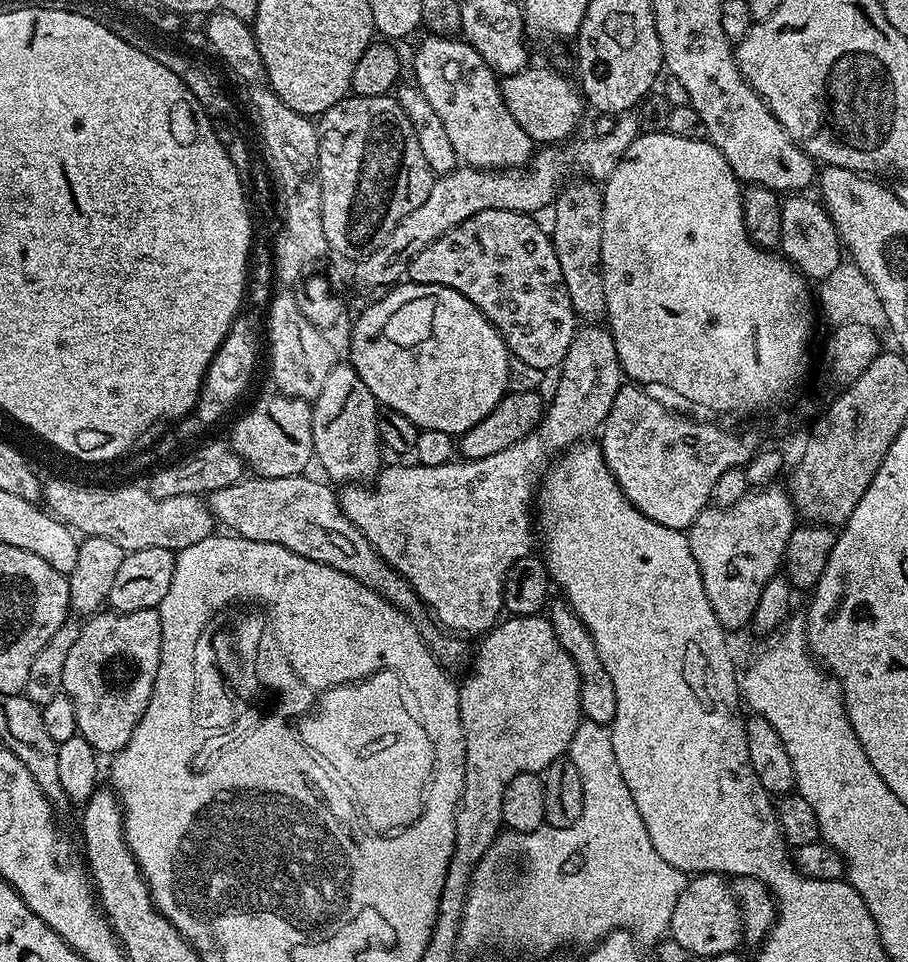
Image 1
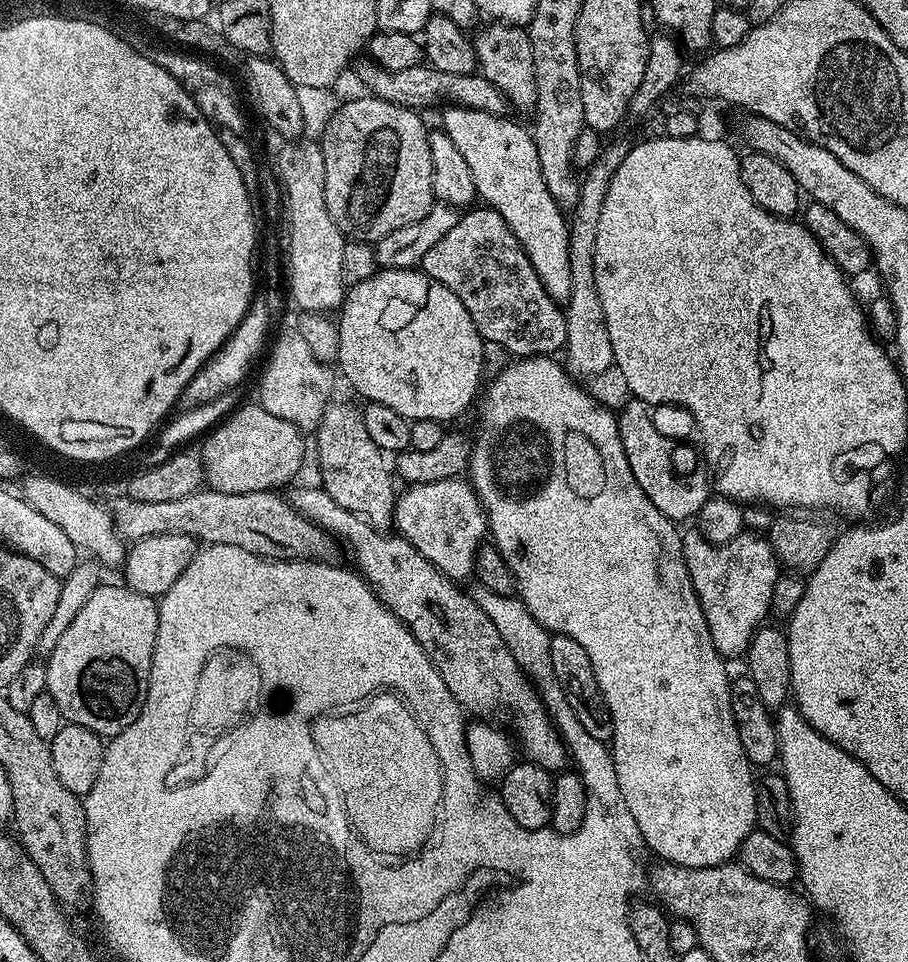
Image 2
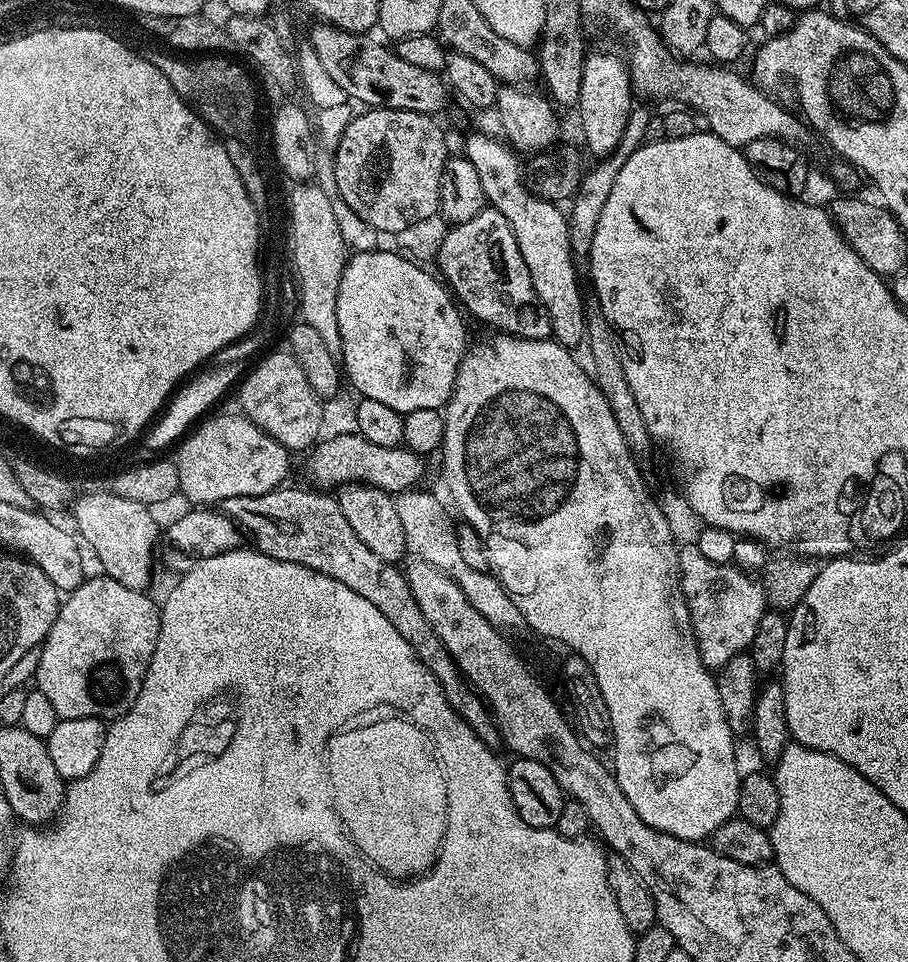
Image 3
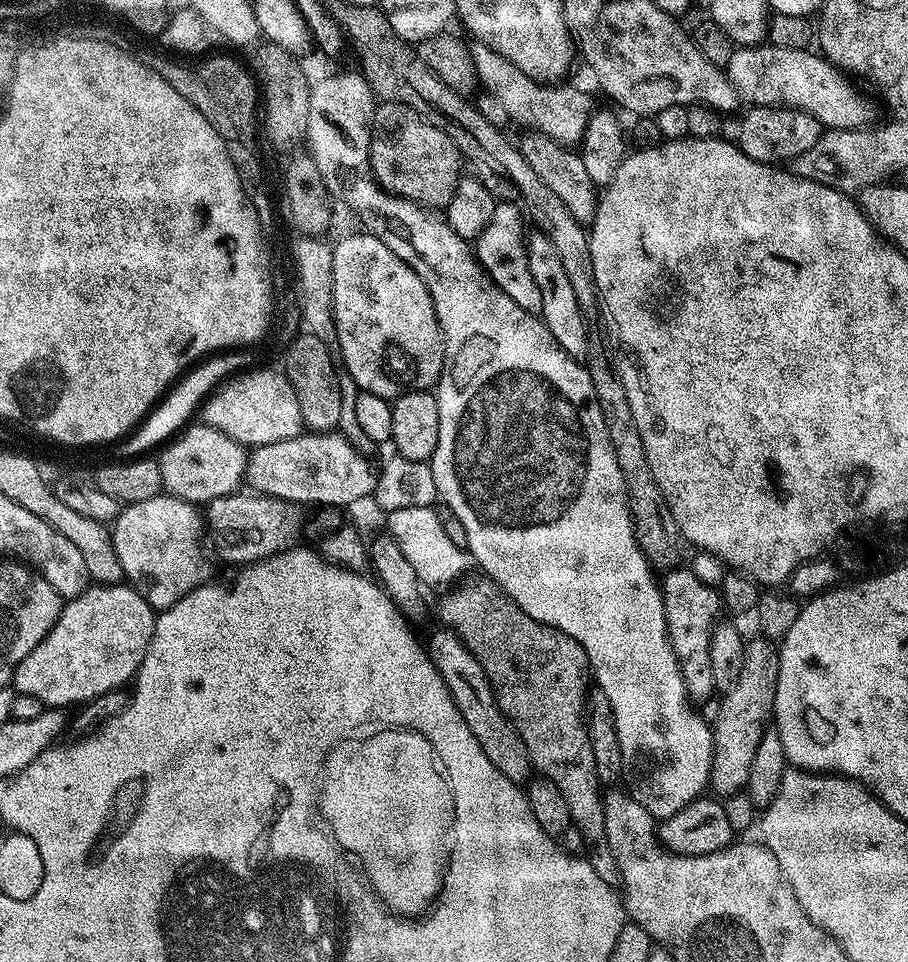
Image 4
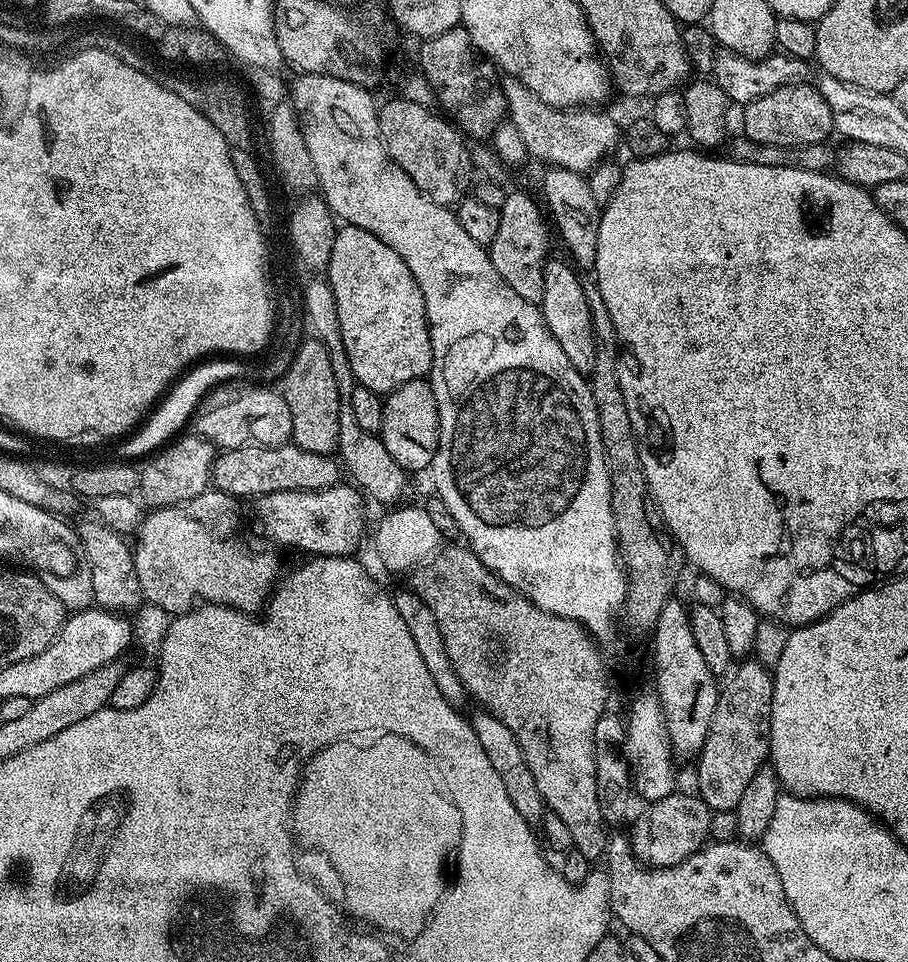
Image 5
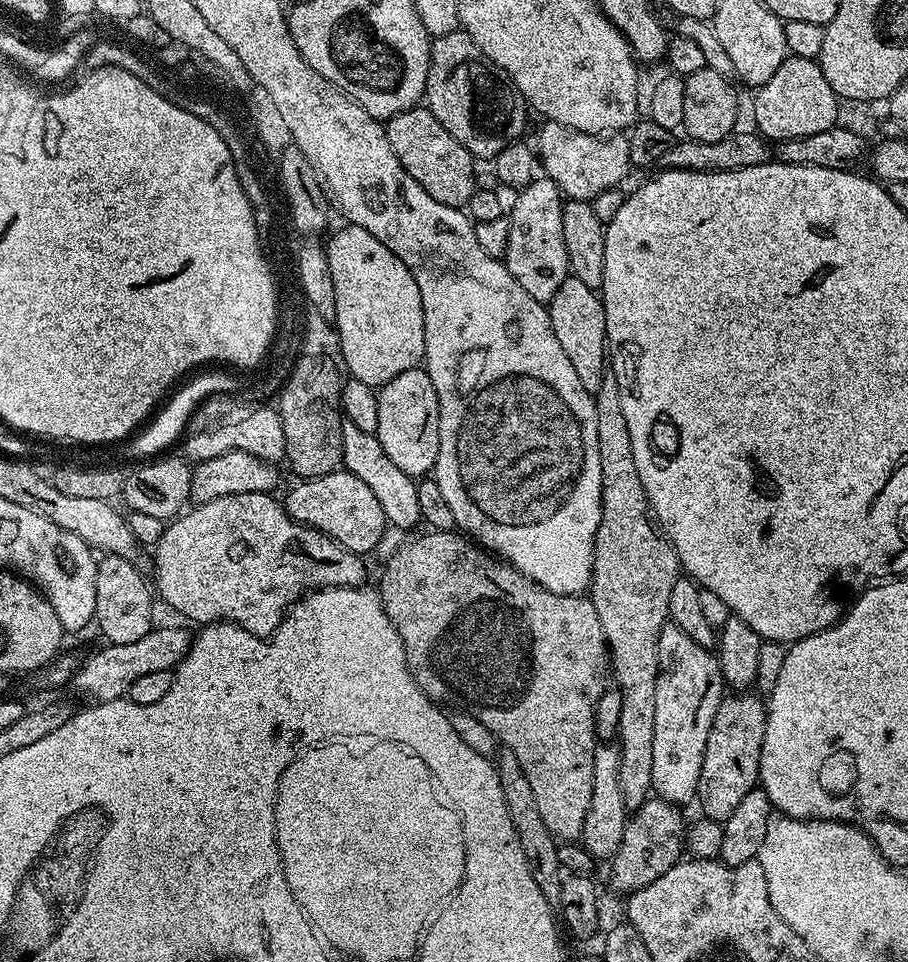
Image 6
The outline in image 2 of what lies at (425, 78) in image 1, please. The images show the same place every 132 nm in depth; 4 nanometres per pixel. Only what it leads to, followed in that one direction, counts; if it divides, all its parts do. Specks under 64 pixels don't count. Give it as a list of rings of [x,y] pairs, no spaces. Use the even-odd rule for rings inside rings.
[[[448,106],[443,112],[442,130],[454,141],[462,158],[466,158],[470,174],[474,174],[477,197],[502,214],[526,258],[530,258],[530,266],[534,266],[534,274],[538,274],[538,282],[542,282],[546,294],[561,306],[567,304],[570,298],[569,221],[554,202],[550,190],[546,190],[546,178],[542,178],[531,131],[515,124],[508,116],[486,114],[473,108]]]

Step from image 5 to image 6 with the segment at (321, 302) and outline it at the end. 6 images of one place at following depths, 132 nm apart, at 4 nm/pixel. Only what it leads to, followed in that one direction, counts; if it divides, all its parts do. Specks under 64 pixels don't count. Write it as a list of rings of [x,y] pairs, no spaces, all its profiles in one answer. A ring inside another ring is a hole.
[[[344,420],[342,454],[343,471],[354,474],[354,478],[359,478],[376,495],[382,506],[384,519],[391,527],[408,530],[421,523],[422,509],[418,506],[417,481],[408,476],[406,470],[401,470],[391,458],[386,458],[386,450],[382,450],[382,442],[378,442],[374,432],[358,430],[354,422]]]

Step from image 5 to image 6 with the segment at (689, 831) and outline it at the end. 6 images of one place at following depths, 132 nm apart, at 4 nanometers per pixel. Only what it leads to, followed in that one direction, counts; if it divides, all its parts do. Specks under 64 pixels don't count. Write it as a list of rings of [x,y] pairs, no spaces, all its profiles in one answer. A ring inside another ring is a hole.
[[[649,798],[629,815],[628,825],[624,827],[622,834],[622,842],[610,858],[612,869],[608,872],[608,880],[612,883],[614,891],[631,894],[642,890],[646,886],[650,886],[650,882],[654,882],[654,878],[662,878],[662,874],[666,874],[666,870],[670,870],[680,863],[682,853],[686,848],[686,819],[684,820],[684,816],[680,812],[683,811],[675,804],[668,804],[659,798]]]

